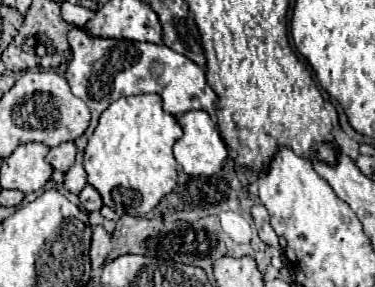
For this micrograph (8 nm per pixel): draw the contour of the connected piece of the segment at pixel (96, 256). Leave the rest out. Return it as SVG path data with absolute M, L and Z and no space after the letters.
M95 226L93 240L91 240L91 266L93 266L93 270L103 266L109 250L111 250L111 236L103 230L103 226Z

